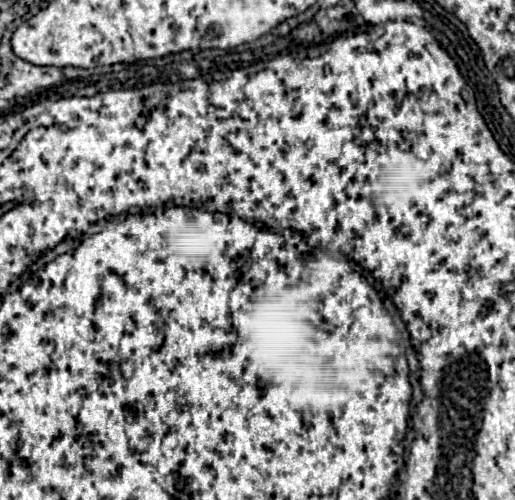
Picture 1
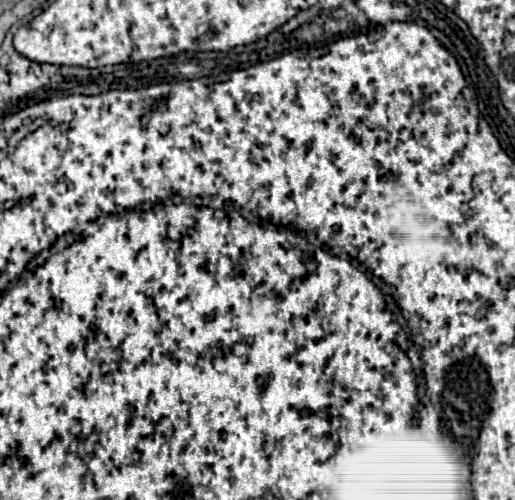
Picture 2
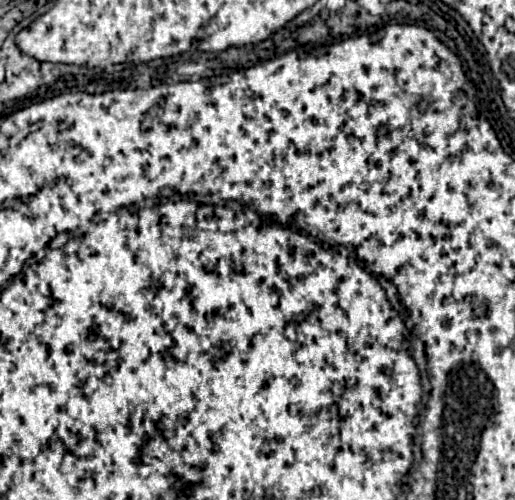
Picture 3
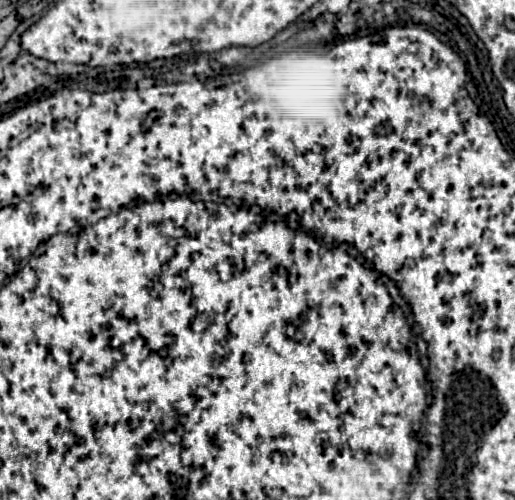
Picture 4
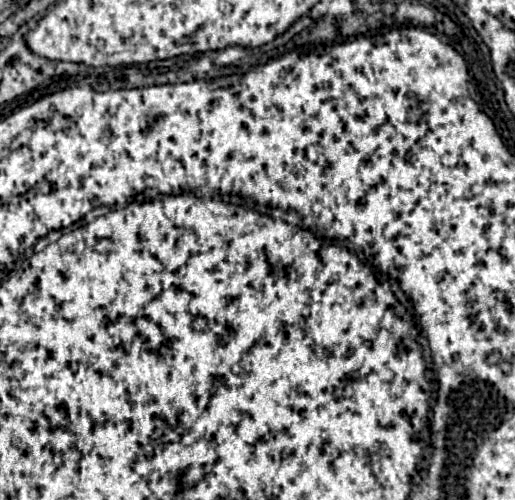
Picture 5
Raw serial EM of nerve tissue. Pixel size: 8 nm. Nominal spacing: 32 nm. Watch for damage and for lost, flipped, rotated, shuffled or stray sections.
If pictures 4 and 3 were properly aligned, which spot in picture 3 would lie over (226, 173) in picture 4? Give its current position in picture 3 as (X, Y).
(226, 173)

